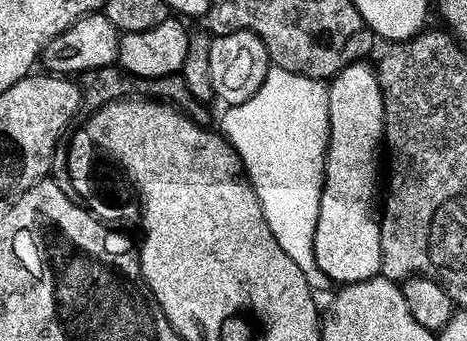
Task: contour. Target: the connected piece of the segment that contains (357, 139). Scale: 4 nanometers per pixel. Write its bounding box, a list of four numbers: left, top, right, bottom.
[313,62,384,285]

